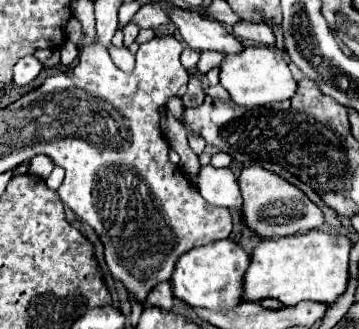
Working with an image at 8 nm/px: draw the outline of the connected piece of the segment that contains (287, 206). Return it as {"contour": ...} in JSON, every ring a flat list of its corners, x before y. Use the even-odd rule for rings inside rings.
{"contour":[[245,167,239,175,239,187,243,195,243,223,261,239,295,235,323,225,325,217,315,203,311,203,295,185,263,167]]}

